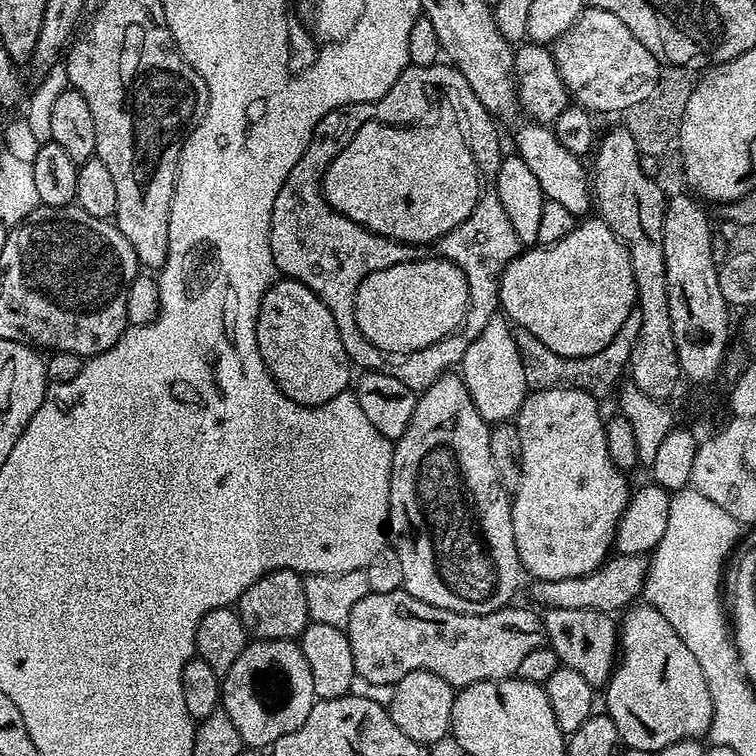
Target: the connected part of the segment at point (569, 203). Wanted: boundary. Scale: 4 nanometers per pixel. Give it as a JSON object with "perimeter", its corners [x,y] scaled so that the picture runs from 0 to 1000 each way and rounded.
{"perimeter":[[[693,161],[683,175],[681,200],[701,220],[706,235],[712,235],[712,246],[717,246],[721,261],[742,272],[749,272],[763,288],[771,287],[780,275],[780,233],[775,217],[769,208],[754,204],[749,193],[738,188],[734,173],[729,168],[708,161]]]}

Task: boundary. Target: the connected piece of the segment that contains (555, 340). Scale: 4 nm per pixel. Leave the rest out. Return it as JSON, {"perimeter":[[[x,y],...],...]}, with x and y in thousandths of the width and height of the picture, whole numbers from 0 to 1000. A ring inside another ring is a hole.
{"perimeter":[[[772,288],[763,295],[759,304],[754,304],[754,310],[749,310],[749,315],[743,315],[735,323],[724,325],[704,325],[697,331],[689,332],[687,339],[675,347],[675,352],[669,352],[669,357],[661,369],[661,407],[665,417],[683,434],[694,434],[701,437],[701,442],[706,442],[706,447],[712,447],[712,452],[717,452],[728,463],[733,463],[733,468],[743,468],[745,471],[779,471],[780,468],[791,468],[791,463],[796,463],[813,444],[817,437],[828,426],[828,421],[833,415],[833,410],[841,406],[841,380],[839,378],[839,357],[833,357],[833,341],[831,331],[816,312],[810,308],[807,299],[792,288],[778,291]]]}

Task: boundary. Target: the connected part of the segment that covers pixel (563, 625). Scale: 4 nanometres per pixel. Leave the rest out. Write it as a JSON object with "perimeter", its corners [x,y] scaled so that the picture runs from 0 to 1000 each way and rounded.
{"perimeter":[[[724,806],[718,811],[724,851],[738,865],[742,880],[765,886],[775,902],[786,907],[803,906],[817,872],[817,825],[806,811],[791,807]]]}

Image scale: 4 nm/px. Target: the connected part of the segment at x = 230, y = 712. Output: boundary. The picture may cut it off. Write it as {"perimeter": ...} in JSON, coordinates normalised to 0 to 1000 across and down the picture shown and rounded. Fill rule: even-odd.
{"perimeter":[[[335,845],[310,870],[310,881],[294,894],[294,939],[310,955],[315,971],[321,976],[324,985],[332,989],[353,991],[373,971],[384,971],[405,955],[405,944],[418,933],[415,918],[415,897],[410,892],[410,876],[399,865],[396,851],[385,847],[341,847]]]}

